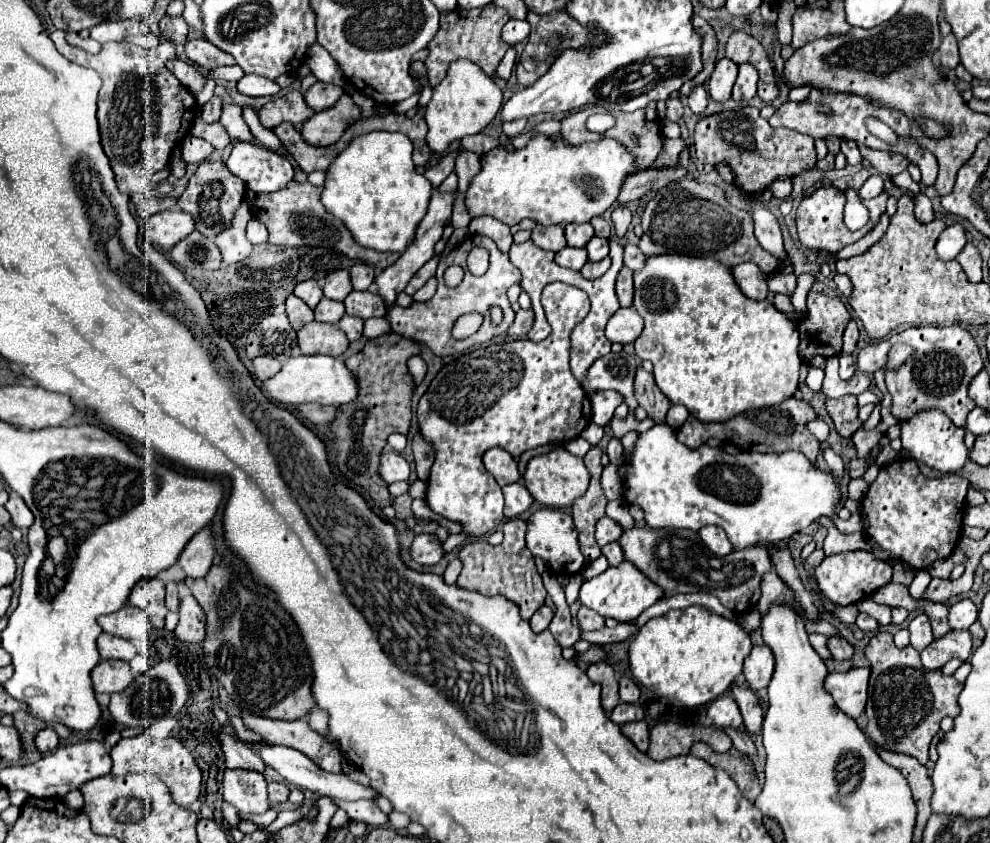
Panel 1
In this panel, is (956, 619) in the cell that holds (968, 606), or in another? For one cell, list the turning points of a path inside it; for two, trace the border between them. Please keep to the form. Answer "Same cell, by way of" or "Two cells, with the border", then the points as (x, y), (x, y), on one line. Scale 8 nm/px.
Same cell, by way of (960, 611)

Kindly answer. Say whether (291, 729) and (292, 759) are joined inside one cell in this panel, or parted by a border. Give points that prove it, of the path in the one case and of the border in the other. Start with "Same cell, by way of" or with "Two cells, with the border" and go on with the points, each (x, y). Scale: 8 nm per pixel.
Two cells, with the border (264, 741), (268, 744), (288, 746), (288, 748), (298, 750), (298, 752), (308, 756), (314, 764), (323, 768), (326, 772), (343, 773)

